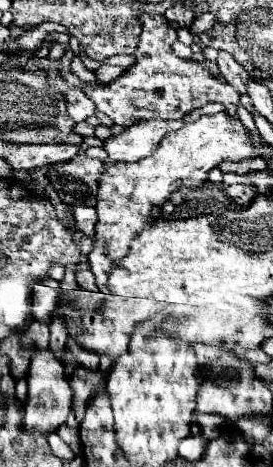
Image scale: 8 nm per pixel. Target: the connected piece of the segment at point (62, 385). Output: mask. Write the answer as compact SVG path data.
M36 349L32 355L26 381L28 381L28 401L24 405L24 429L28 433L50 435L66 423L72 407L72 389L64 373L64 367L50 349Z

